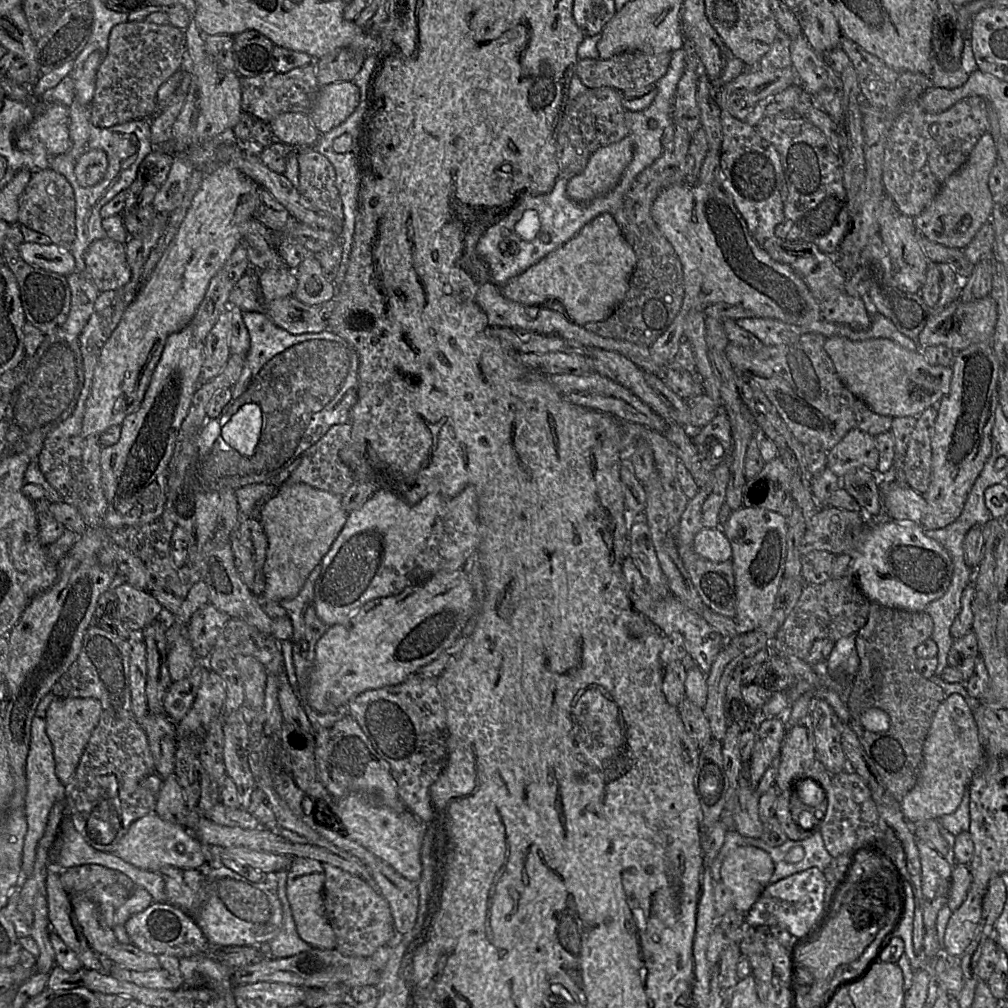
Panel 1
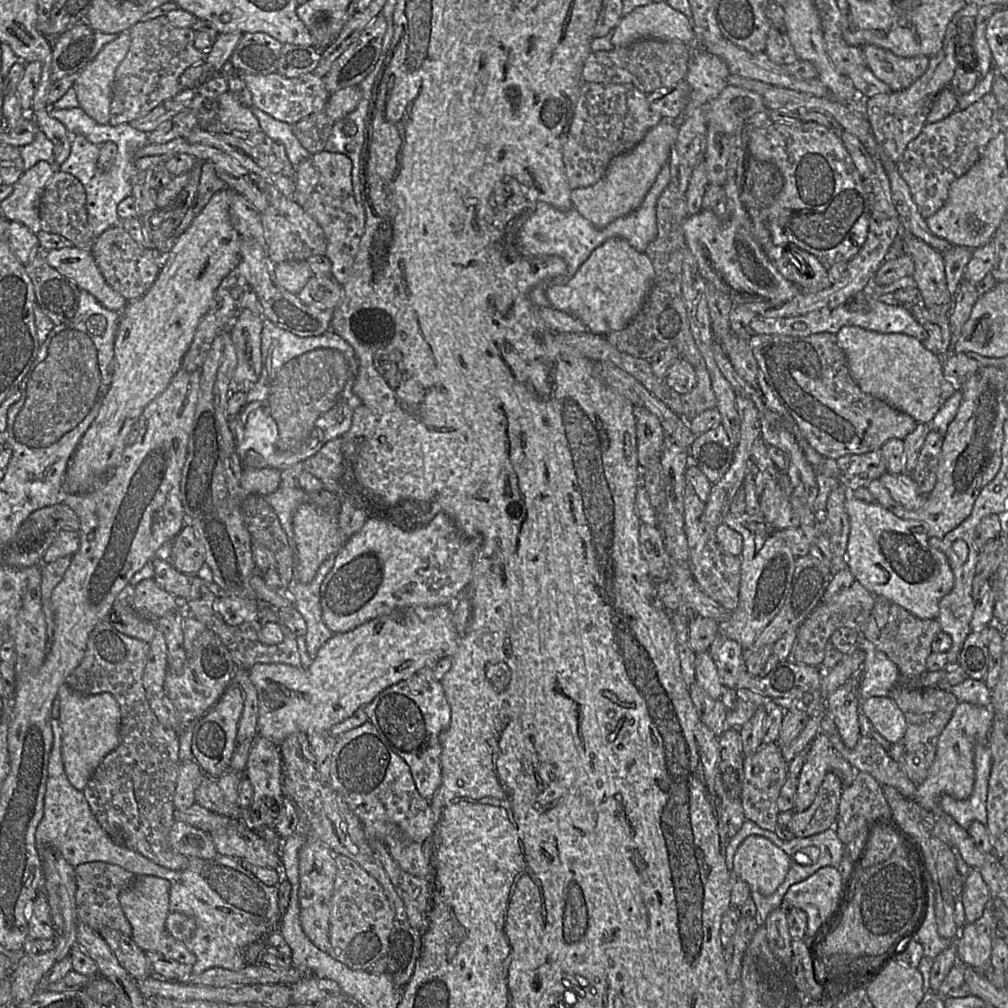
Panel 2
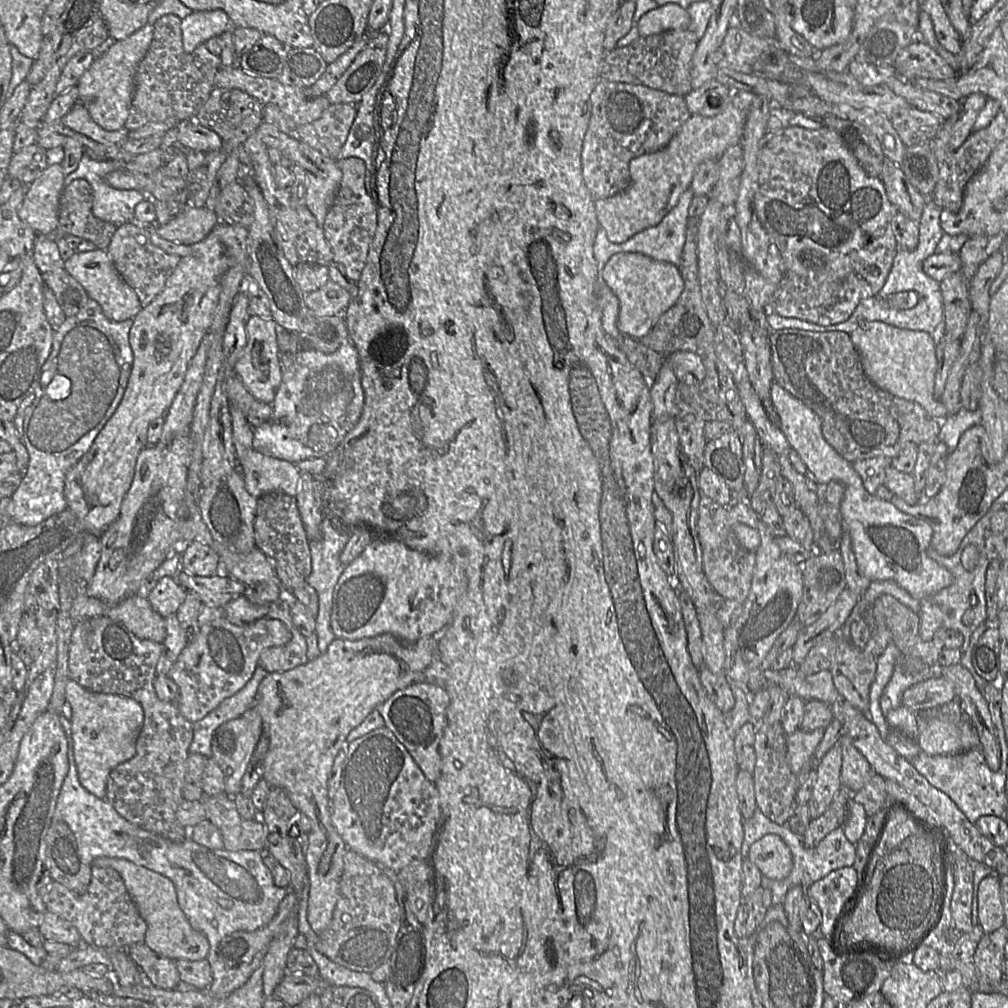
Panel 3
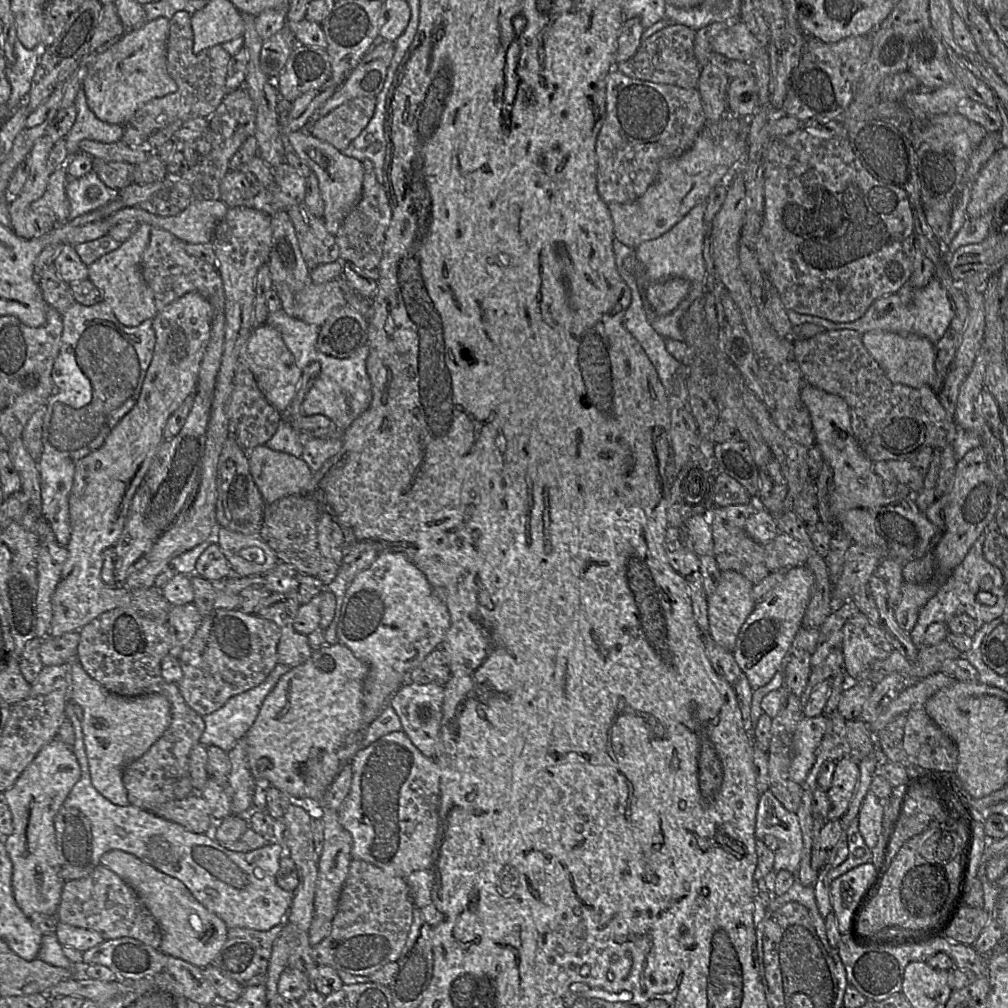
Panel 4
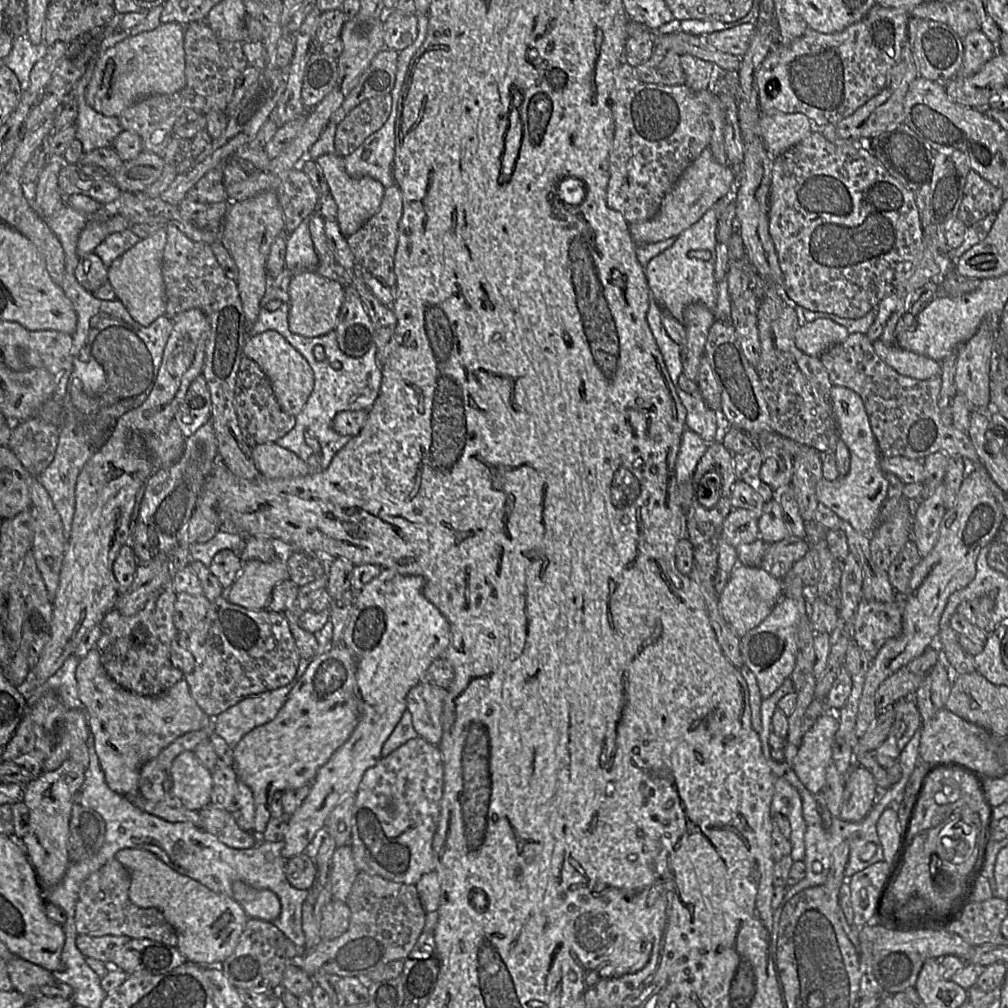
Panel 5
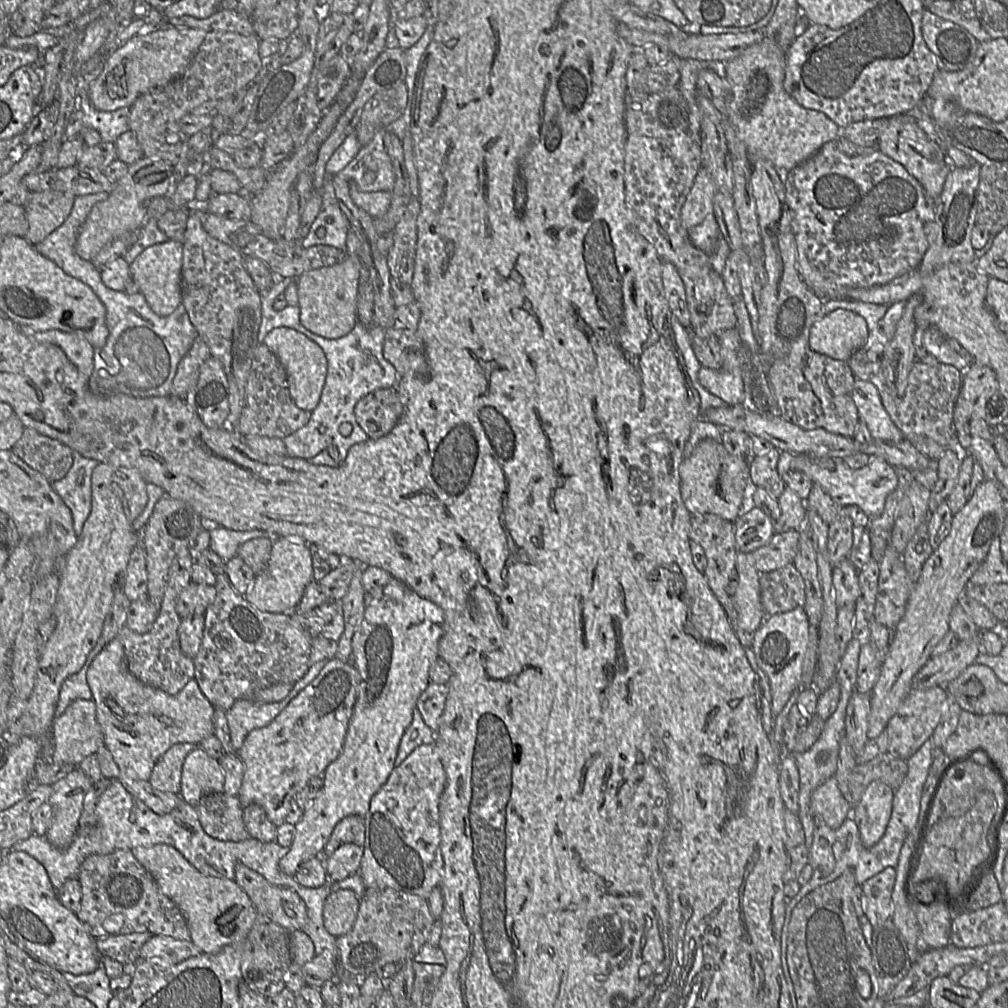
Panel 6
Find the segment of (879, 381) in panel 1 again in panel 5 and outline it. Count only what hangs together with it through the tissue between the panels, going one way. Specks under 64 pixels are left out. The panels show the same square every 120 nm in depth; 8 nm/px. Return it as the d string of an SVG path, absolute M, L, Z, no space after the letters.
M882 340L872 342L877 355L899 374L918 380L938 377L941 373L940 363L923 355L900 348L888 346Z

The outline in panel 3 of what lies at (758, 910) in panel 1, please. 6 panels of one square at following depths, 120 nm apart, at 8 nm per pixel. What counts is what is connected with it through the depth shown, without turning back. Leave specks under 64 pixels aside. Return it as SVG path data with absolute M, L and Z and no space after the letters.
M853 866L843 867L830 872L806 888L808 897L821 912L818 935L835 935L839 917L848 899L860 885L864 873L863 869L858 873Z

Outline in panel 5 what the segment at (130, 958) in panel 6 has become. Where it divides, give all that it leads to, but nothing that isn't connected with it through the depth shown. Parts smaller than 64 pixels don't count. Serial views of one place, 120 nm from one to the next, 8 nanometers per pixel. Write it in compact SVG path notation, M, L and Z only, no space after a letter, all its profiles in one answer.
M79 934L76 938L76 945L85 957L110 963L116 951L130 939L128 936Z

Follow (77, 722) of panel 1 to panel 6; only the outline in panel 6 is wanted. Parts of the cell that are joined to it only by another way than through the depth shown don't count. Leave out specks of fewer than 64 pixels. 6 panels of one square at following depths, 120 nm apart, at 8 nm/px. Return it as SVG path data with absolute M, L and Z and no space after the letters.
M117 638L106 644L94 658L86 678L96 704L96 718L103 733L103 744L111 752L118 767L133 779L148 780L157 760L174 744L188 742L198 745L213 733L215 707L195 679L191 679L174 695L141 682L128 670L123 644Z

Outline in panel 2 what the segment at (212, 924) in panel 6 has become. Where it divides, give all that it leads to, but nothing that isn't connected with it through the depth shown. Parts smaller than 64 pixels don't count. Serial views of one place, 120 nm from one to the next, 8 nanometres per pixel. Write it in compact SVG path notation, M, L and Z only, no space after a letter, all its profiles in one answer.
M136 876L132 884L121 893L120 905L132 928L131 939L139 948L145 952L159 953L182 964L193 965L195 955L187 949L184 942L174 938L166 929L166 919L170 913L170 886L170 882L163 878Z

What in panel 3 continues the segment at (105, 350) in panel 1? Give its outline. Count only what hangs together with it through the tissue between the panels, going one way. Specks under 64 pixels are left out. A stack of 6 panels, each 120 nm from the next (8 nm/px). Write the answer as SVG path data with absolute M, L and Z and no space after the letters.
M212 233L207 235L200 242L190 245L190 247L191 247L191 254L181 258L174 272L166 281L163 290L154 298L154 300L148 306L143 307L140 310L140 312L133 318L133 324L129 332L129 343L133 351L133 364L132 364L131 374L130 374L129 381L125 389L123 398L119 406L117 407L115 413L106 422L104 427L99 432L90 450L76 464L74 464L68 470L66 474L64 495L67 501L68 508L72 510L72 512L78 518L80 525L81 525L82 533L85 533L90 537L99 538L100 535L107 529L107 527L118 518L122 501L126 493L128 492L131 486L131 483L133 481L137 458L140 452L145 447L150 446L147 440L149 425L155 419L158 419L159 417L164 417L167 414L170 406L172 405L177 393L179 392L183 384L188 365L191 359L193 358L193 356L195 355L195 353L197 352L197 349L203 337L208 332L212 324L214 312L218 305L219 294L220 294L220 289L221 289L220 278L229 268L228 255L227 255L226 248L223 245L223 243Z

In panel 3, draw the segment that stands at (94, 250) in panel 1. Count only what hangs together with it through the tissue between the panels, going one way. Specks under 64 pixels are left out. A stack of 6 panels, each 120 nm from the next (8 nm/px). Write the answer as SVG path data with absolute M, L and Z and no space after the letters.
M132 222L117 228L106 251L120 276L137 294L142 307L148 306L163 290L182 258L153 245L148 230Z

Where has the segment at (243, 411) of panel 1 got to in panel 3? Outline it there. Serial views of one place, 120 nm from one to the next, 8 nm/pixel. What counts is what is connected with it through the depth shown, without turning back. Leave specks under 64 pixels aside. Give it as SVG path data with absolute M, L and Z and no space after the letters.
M276 324L277 341L280 350L282 382L271 403L272 416L260 426L253 427L252 448L266 456L286 460L297 466L300 472L314 477L322 476L327 456L333 453L346 435L358 423L365 395L361 385L360 359L351 341L347 341L335 352L326 354L305 348L302 336Z

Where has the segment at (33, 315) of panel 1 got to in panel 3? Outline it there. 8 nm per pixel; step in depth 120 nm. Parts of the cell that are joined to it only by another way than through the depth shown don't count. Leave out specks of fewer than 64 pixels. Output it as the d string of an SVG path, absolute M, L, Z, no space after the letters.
M64 269L42 273L46 287L50 288L66 317L75 316L89 300L83 286Z

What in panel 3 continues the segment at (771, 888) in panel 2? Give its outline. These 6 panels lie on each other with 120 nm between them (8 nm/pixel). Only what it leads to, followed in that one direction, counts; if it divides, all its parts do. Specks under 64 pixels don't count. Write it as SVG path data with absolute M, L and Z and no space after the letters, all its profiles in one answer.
M767 834L755 841L746 858L759 869L763 877L774 881L786 878L793 867L789 847L774 834Z

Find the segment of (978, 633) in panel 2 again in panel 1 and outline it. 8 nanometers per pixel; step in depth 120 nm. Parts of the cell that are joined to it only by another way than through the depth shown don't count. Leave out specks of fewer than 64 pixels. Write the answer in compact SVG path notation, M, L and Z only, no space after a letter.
M971 631L954 641L949 650L947 661L950 666L962 672L965 682L974 674L978 657L977 637Z

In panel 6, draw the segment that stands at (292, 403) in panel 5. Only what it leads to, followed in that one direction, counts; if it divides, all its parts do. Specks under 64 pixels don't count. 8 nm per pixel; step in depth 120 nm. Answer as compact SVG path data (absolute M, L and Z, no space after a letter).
M291 328L273 329L262 344L276 355L285 368L290 395L302 410L313 411L321 398L328 370L328 362L323 349L306 335Z

